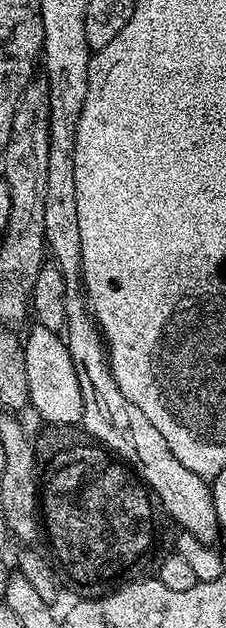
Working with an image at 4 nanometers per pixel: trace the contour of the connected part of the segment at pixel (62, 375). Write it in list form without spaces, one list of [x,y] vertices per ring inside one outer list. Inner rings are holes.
[[[33,325],[28,338],[23,339],[26,352],[26,376],[30,383],[30,404],[41,413],[45,423],[75,427],[83,419],[82,388],[70,360],[68,343],[57,331]]]

